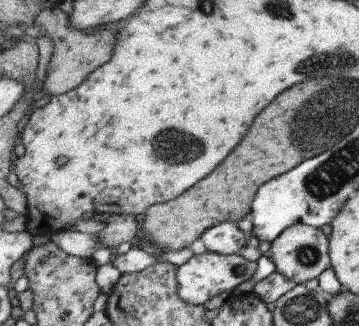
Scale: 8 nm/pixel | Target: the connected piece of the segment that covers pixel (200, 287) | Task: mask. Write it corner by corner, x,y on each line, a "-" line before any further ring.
207,251
202,254
196,254
186,263
178,268
178,295
186,303
194,305
204,305
216,295
227,292
232,293
238,285
249,282
254,277
258,267
256,261
248,261
242,254
224,255
216,252

